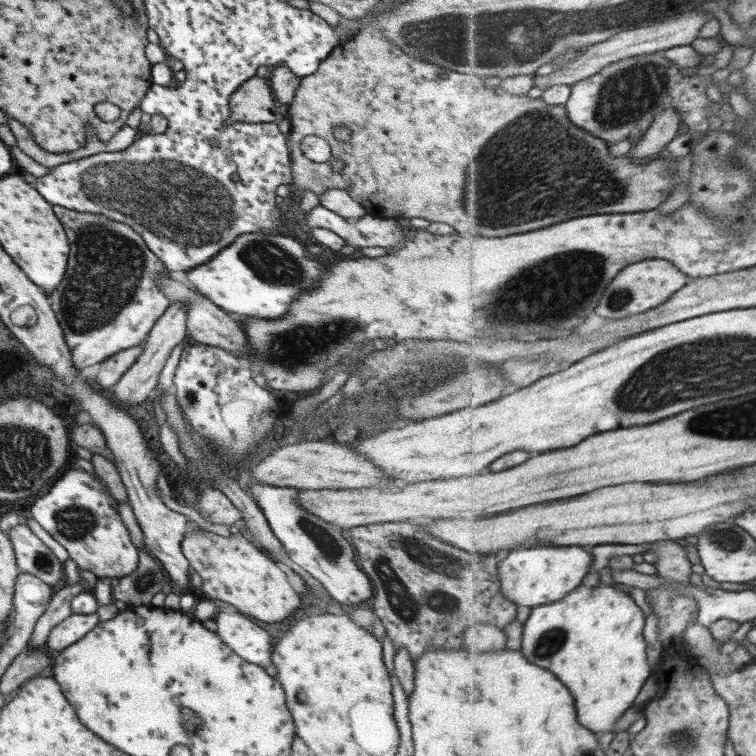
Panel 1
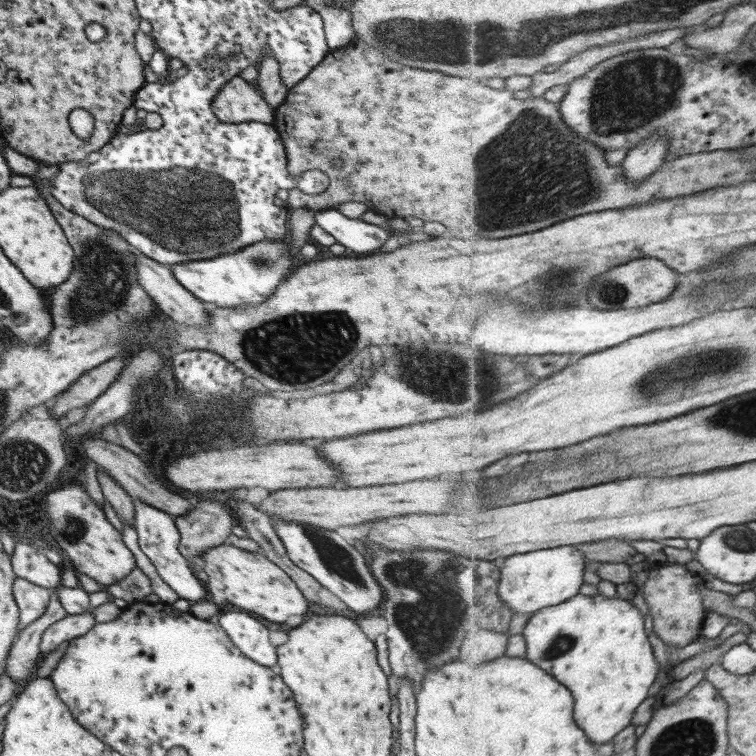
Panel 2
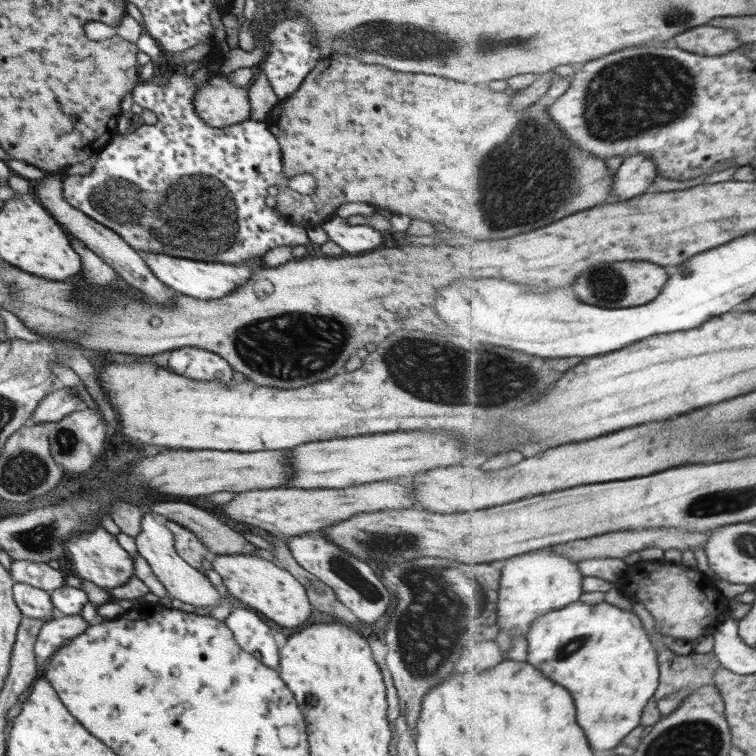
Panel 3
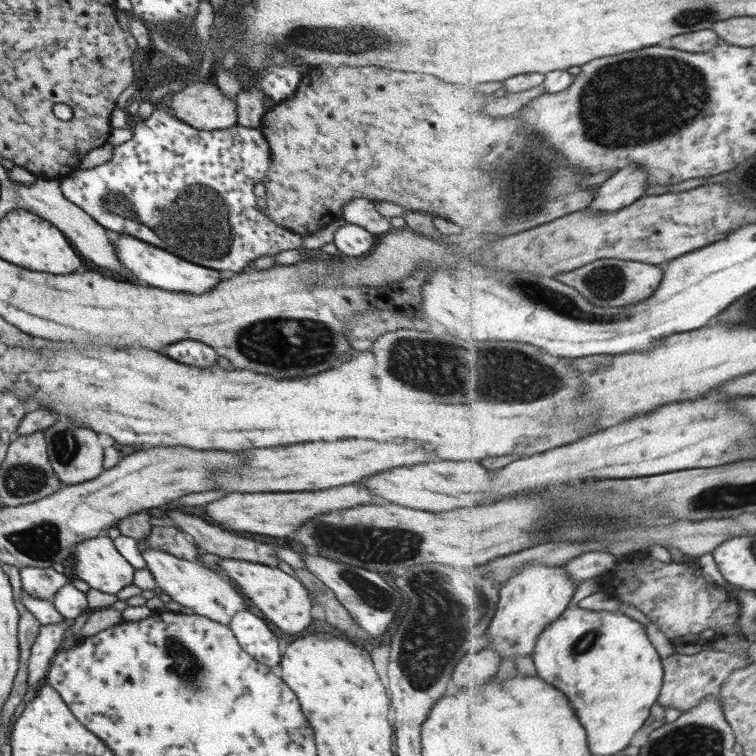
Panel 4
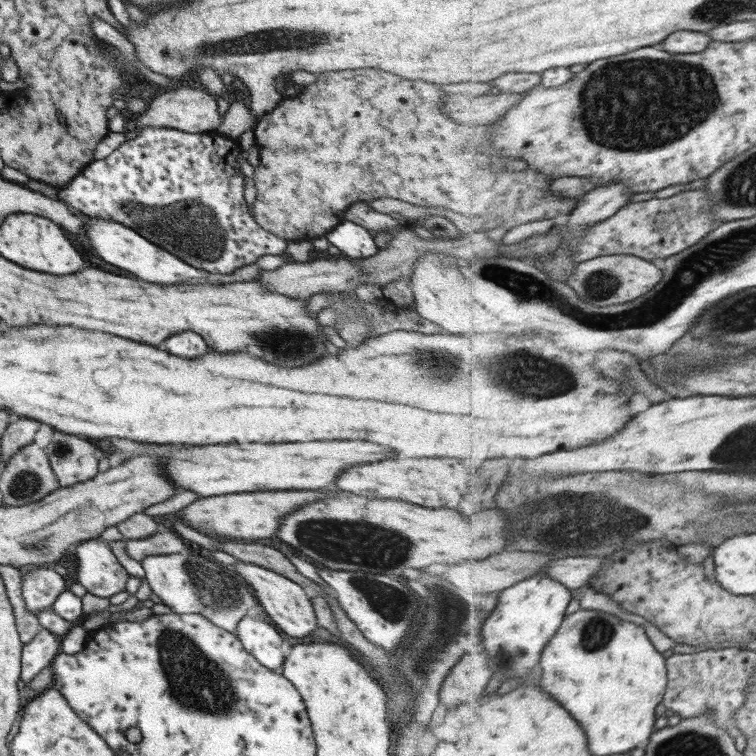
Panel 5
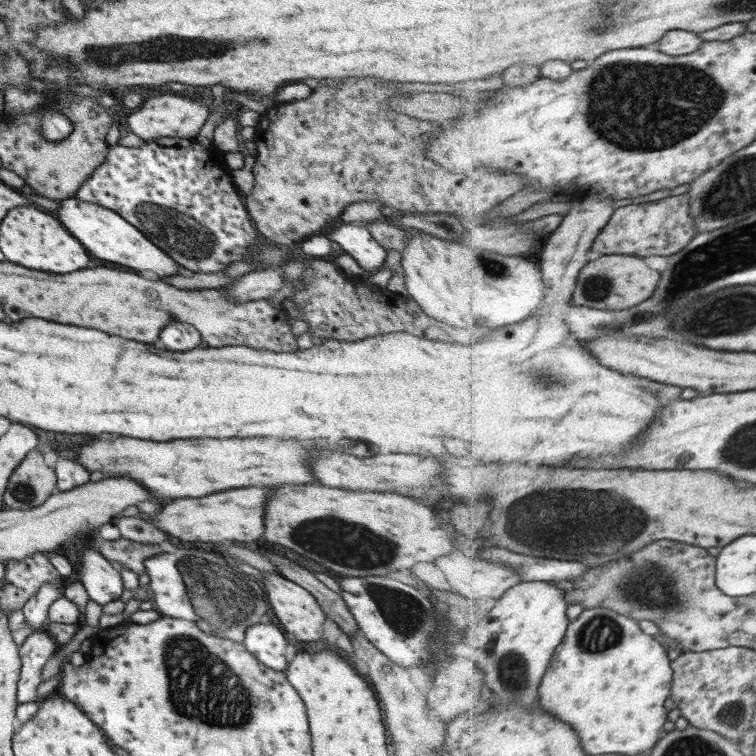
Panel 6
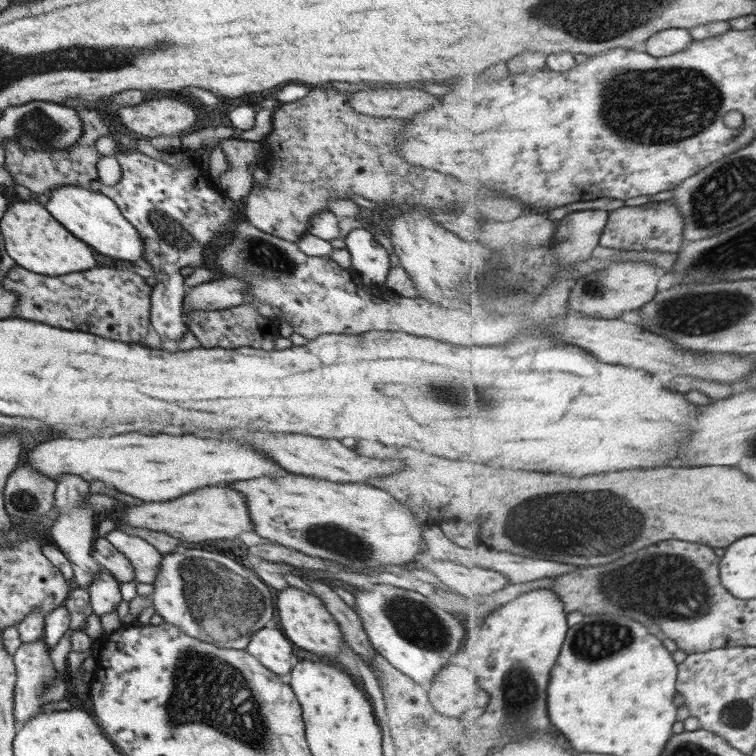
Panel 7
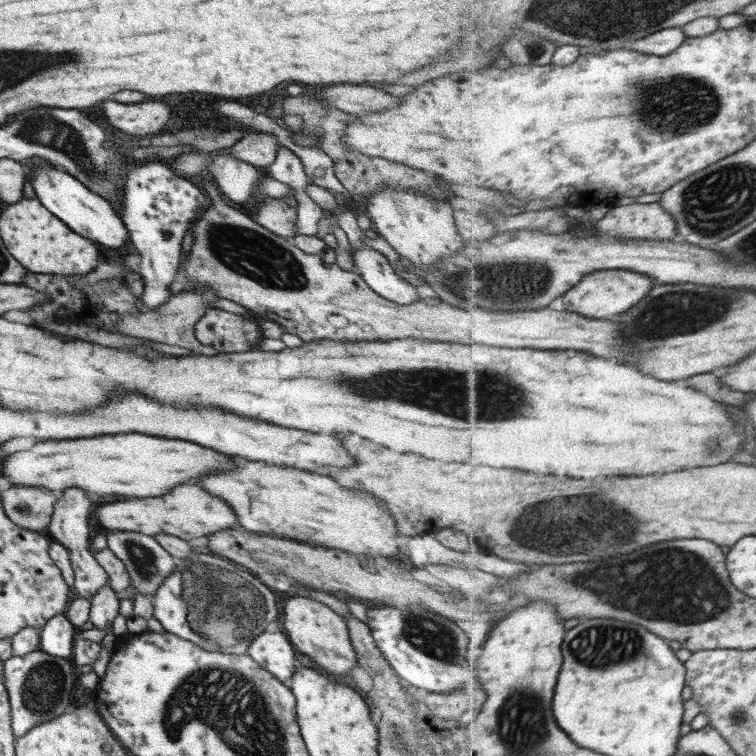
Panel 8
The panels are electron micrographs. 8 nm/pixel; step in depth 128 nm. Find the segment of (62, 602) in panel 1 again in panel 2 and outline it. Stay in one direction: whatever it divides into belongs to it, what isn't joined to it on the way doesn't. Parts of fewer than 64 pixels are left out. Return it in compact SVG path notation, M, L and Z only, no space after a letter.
M52 592L45 614L20 631L13 641L6 660L5 671L17 682L17 687L24 682L22 678L28 678L36 666L44 631L66 615L66 609L58 600L58 596Z

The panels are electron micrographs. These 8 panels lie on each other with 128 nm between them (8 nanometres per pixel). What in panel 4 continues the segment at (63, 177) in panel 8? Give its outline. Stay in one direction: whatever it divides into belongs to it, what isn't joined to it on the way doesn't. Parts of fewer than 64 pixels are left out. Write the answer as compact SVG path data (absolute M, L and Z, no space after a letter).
M113 233L112 240L121 263L131 272L132 276L137 276L140 284L169 290L170 292L203 294L203 292L212 290L222 281L219 270L194 264L192 261L174 256L171 252L166 252L133 236Z

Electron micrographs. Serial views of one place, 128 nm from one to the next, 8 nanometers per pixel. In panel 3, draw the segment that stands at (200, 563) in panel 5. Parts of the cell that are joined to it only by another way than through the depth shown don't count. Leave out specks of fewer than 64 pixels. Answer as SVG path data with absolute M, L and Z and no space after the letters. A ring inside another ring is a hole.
M144 513L142 517L142 532L136 536L136 548L138 554L142 556L150 565L158 580L162 583L167 595L173 600L178 599L182 603L194 606L210 606L210 616L218 621L225 621L231 613L232 604L236 602L229 595L221 596L212 582L204 575L204 570L196 569L188 565L179 554L174 550L174 536L167 526L164 526L165 518L155 513ZM232 602L232 604L230 604Z

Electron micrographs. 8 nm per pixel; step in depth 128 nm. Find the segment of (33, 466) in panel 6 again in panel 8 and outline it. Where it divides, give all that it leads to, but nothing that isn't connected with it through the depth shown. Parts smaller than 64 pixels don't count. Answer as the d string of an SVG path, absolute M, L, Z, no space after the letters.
M11 486L1 492L6 516L21 528L41 531L50 526L58 494L47 488Z

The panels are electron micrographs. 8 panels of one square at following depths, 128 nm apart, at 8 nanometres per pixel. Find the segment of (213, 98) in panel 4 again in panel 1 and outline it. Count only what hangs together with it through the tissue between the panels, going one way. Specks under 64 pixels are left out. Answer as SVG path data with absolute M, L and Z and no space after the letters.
M256 75L231 94L228 108L229 118L234 123L278 124L286 117L284 108L276 106L268 77L259 78Z

